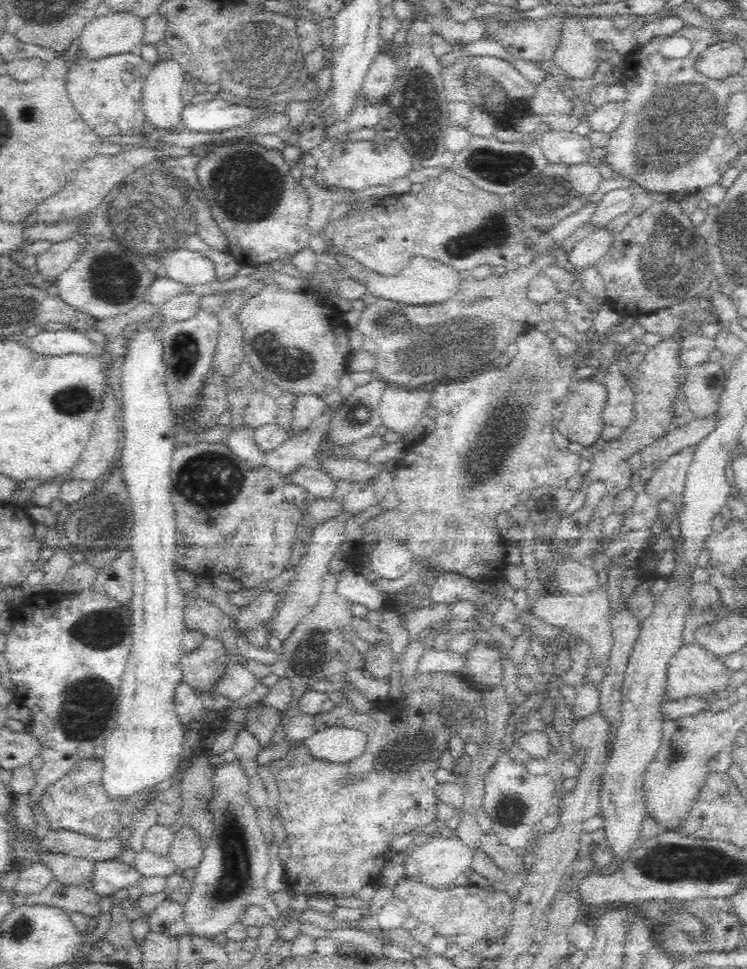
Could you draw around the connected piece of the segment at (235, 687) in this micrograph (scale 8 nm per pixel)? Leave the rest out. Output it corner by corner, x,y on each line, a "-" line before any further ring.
236,661
225,668
225,672
213,692
236,702
260,684
259,681
260,679
257,679
246,668
244,661

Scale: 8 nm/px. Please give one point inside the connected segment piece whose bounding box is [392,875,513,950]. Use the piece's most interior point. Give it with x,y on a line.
464,915

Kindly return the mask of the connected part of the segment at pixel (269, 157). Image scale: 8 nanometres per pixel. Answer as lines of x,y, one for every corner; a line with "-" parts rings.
244,139
227,141
228,144
208,144
210,149
201,151
196,165
197,179
200,182
203,198
211,210
216,224
227,238
227,252
240,265
269,267
278,259
290,260
300,250
311,243
308,232
310,199
302,183
291,175
292,163
284,159
282,150
266,148
258,142

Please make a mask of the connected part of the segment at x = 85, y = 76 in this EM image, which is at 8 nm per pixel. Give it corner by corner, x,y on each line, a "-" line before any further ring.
136,52
118,53
114,56
106,56
100,60
78,59
69,63
66,73
66,88
73,104
74,110
86,121
100,137
112,135
137,135
142,134
143,124
147,122
142,110
142,91
146,80
152,70
152,65

